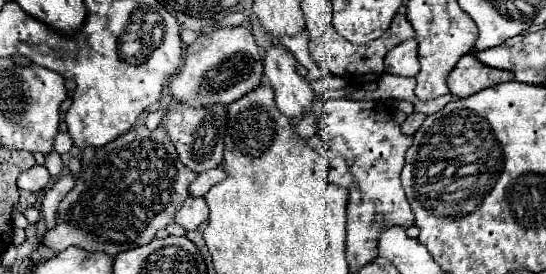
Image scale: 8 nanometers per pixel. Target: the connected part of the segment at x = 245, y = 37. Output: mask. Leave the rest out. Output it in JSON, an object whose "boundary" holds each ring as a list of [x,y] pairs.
{"boundary":[[[250,26],[214,28],[188,46],[184,68],[170,82],[170,94],[190,106],[208,106],[214,102],[232,104],[260,86],[262,74],[264,66]]]}

